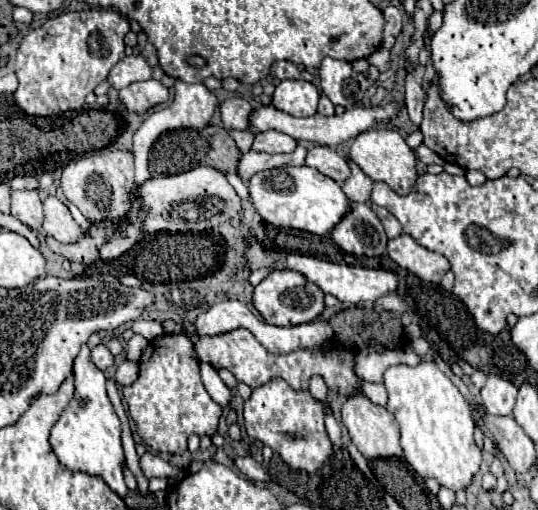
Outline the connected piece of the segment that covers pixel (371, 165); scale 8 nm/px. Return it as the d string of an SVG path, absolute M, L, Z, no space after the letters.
M381 128L381 130L369 130L369 132L359 134L351 144L351 154L349 156L371 180L389 184L401 196L411 192L411 188L413 188L413 184L417 180L415 152L405 144L403 136L397 130Z

